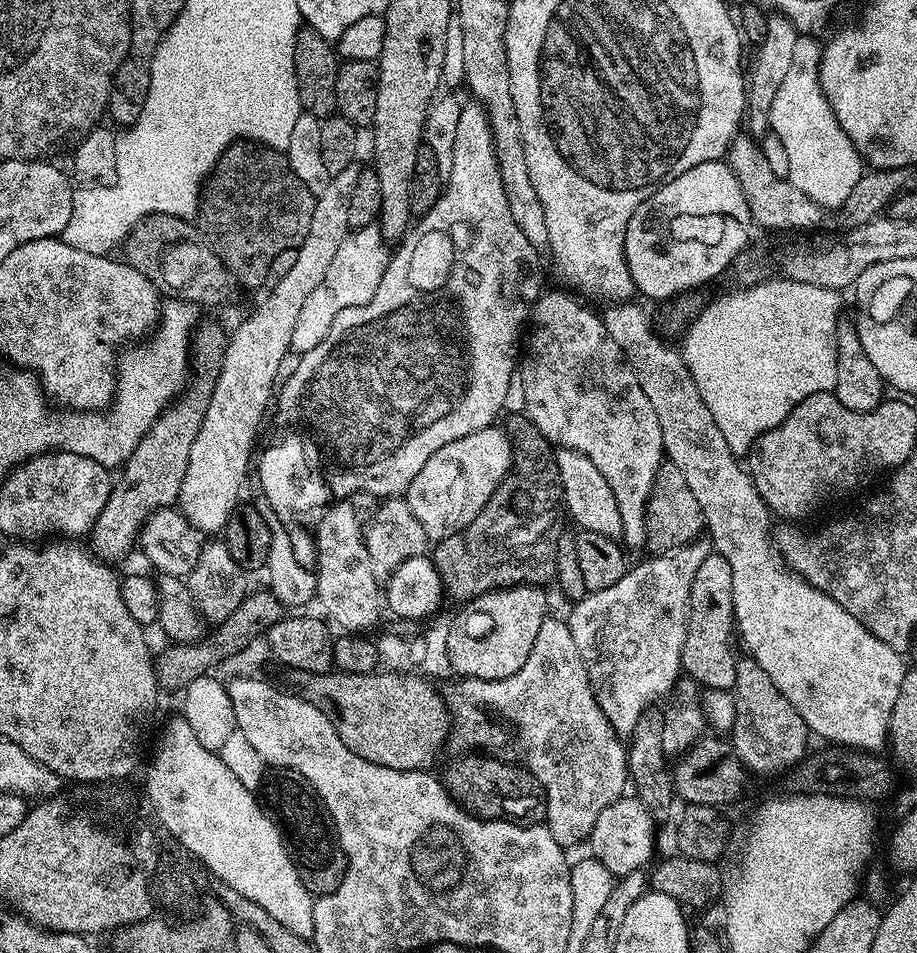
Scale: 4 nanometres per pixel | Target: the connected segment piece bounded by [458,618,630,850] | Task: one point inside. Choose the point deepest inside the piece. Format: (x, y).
(580, 762)

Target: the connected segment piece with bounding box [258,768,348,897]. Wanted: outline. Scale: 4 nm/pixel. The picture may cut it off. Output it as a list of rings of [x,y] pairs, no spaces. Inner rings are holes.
[[[272,768],[265,771],[264,780],[258,789],[258,799],[264,811],[280,829],[284,845],[288,847],[298,870],[298,878],[302,878],[302,886],[306,886],[313,897],[325,896],[338,890],[348,868],[348,859],[344,857],[340,840],[336,836],[336,825],[320,796],[313,790],[311,782],[289,768]]]

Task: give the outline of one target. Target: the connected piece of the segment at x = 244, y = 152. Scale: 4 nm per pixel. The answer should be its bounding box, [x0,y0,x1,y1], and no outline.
[194,142,316,288]

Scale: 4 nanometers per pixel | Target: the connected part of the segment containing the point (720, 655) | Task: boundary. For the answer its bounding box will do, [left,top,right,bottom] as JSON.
[680,554,737,692]

